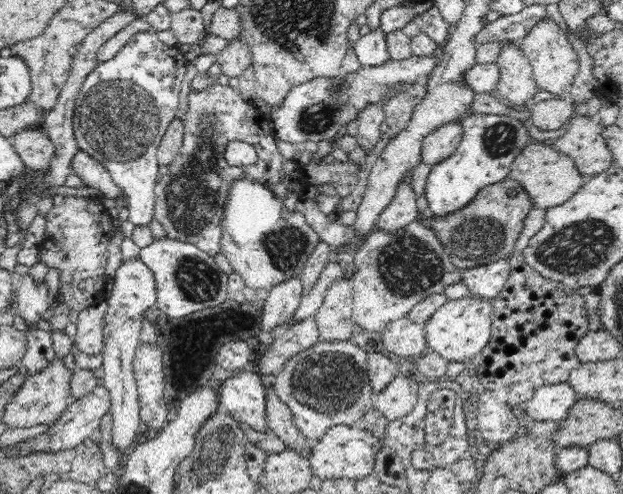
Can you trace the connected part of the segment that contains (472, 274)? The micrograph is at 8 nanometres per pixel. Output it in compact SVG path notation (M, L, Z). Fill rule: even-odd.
M499 258L462 271L462 282L472 295L481 299L495 298L501 294L510 277L510 258Z

